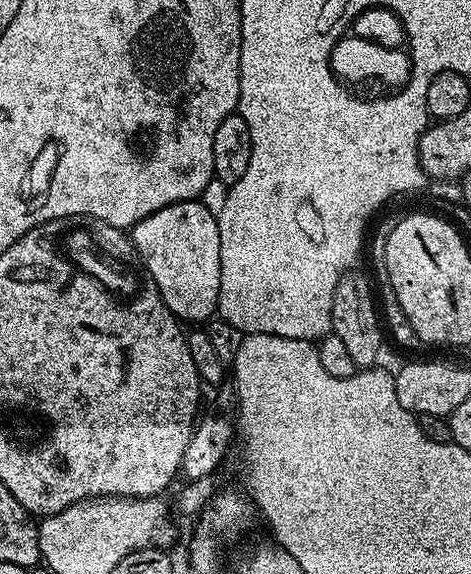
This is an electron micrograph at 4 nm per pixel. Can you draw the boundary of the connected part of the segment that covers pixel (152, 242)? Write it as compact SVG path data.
M200 199L184 200L143 218L133 225L131 235L148 279L178 320L205 320L216 313L221 281L219 226Z

